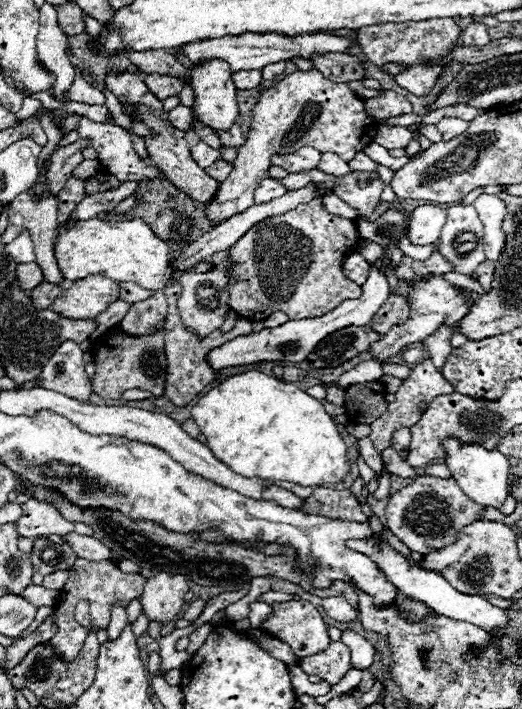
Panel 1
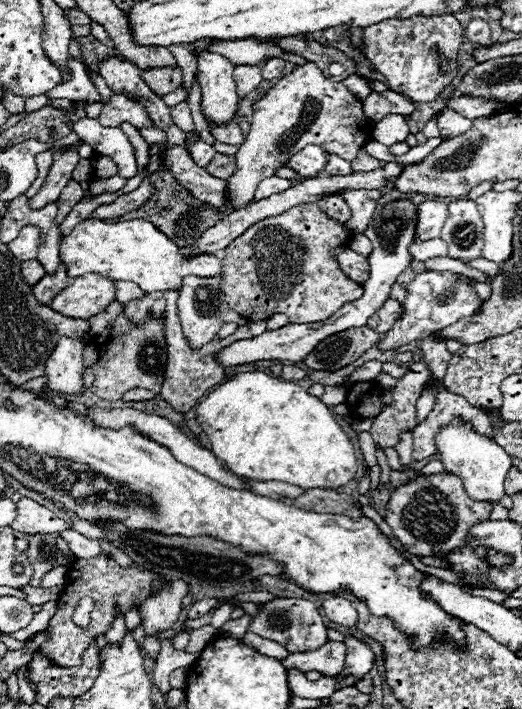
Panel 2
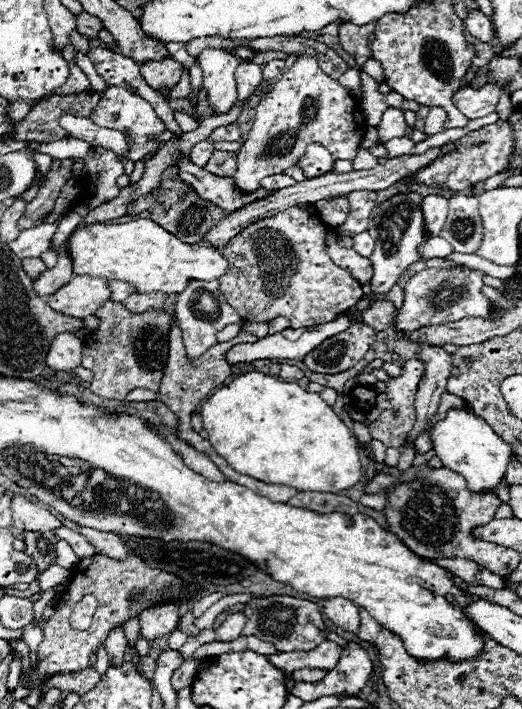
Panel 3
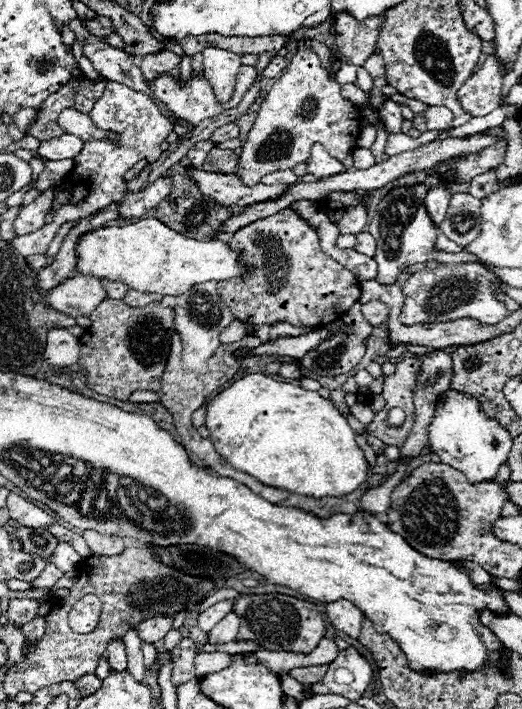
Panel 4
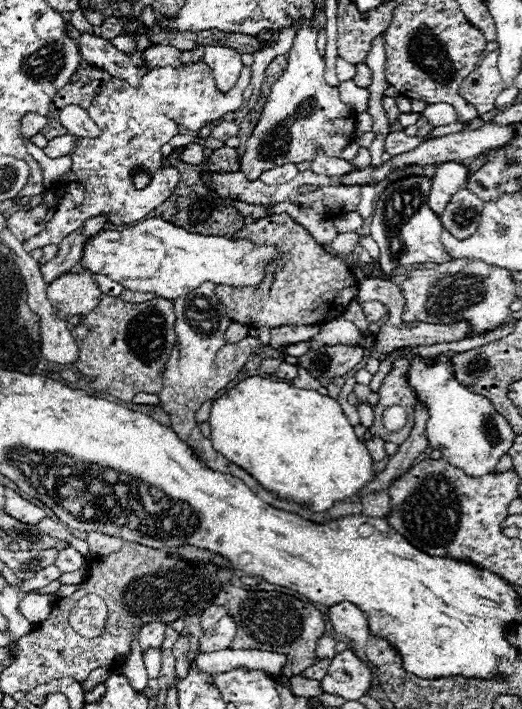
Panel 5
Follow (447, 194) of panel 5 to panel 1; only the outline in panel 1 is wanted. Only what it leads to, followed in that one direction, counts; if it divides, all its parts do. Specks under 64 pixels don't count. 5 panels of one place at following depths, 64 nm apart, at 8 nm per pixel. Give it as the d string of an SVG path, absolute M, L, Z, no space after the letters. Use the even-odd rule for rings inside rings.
M434 204L418 206L408 220L406 238L416 246L434 244L440 238L444 222L446 222L446 212L440 206Z

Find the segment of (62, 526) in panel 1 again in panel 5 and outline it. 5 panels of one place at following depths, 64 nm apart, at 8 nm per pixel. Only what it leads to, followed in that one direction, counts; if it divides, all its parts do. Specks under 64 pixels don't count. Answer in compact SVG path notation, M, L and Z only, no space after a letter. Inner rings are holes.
M6 488L4 512L10 514L12 518L24 522L24 524L38 524L42 518L46 518L46 512L42 508L30 504L28 500L24 500L20 494L16 494L10 488Z

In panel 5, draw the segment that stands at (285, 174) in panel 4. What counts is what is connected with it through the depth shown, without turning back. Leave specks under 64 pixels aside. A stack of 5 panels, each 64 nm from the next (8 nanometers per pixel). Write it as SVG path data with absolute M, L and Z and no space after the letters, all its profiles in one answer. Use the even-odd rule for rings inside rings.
M284 164L284 166L278 166L278 168L264 172L260 176L260 180L264 184L284 184L284 182L290 182L292 178L296 178L296 174L298 174L296 164Z

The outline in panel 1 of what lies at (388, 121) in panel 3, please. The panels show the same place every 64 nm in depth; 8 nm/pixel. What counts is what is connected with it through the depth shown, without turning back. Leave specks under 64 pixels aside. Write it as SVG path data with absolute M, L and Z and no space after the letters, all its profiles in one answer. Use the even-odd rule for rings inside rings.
M382 126L380 132L376 132L376 140L374 142L378 142L380 146L384 146L388 150L394 150L394 148L406 148L412 138L414 138L414 134L408 128Z

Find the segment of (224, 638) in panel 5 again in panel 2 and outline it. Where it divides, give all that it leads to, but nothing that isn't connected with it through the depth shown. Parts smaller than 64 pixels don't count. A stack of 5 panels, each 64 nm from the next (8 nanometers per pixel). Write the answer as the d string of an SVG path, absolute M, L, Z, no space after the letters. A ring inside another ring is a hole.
M244 614L240 620L228 620L228 622L220 628L220 632L222 632L224 636L242 638L242 636L248 632L248 624L250 624L250 616Z

